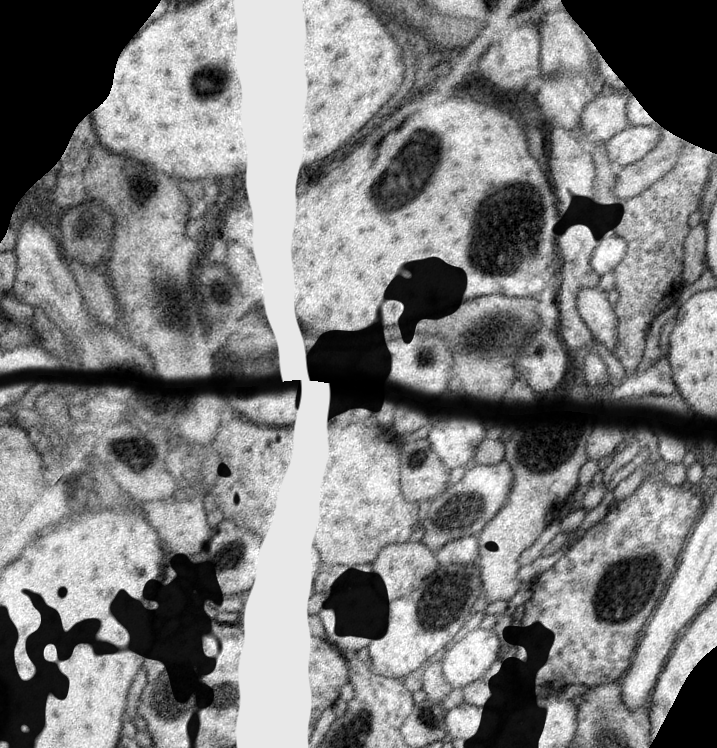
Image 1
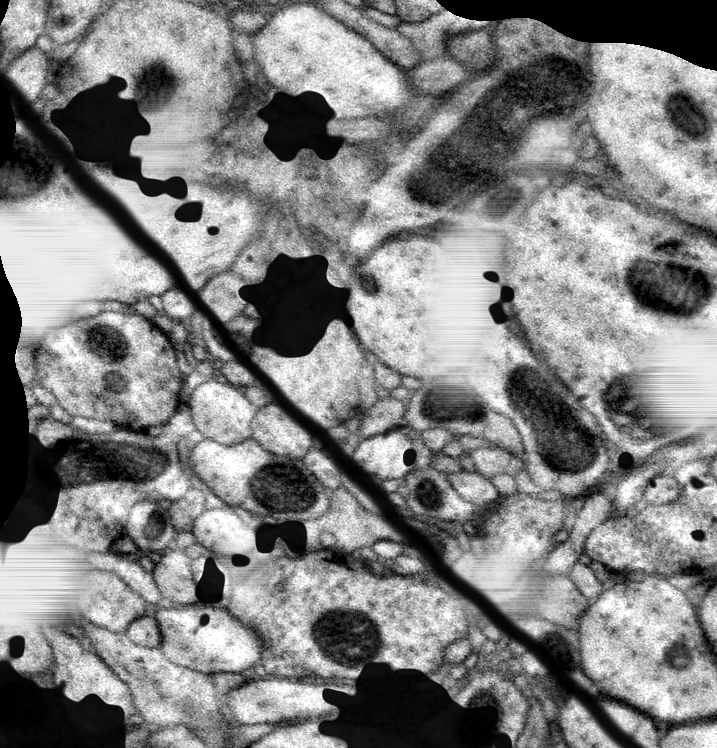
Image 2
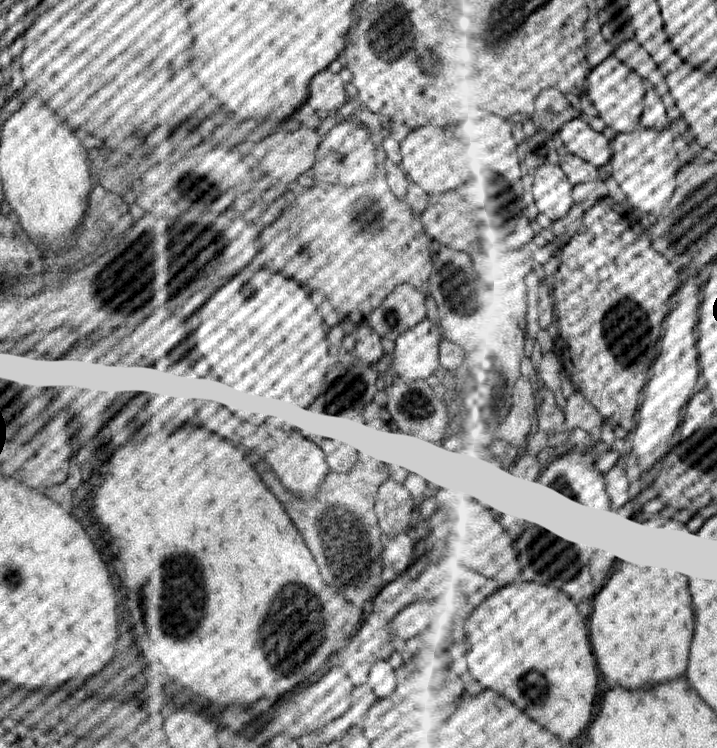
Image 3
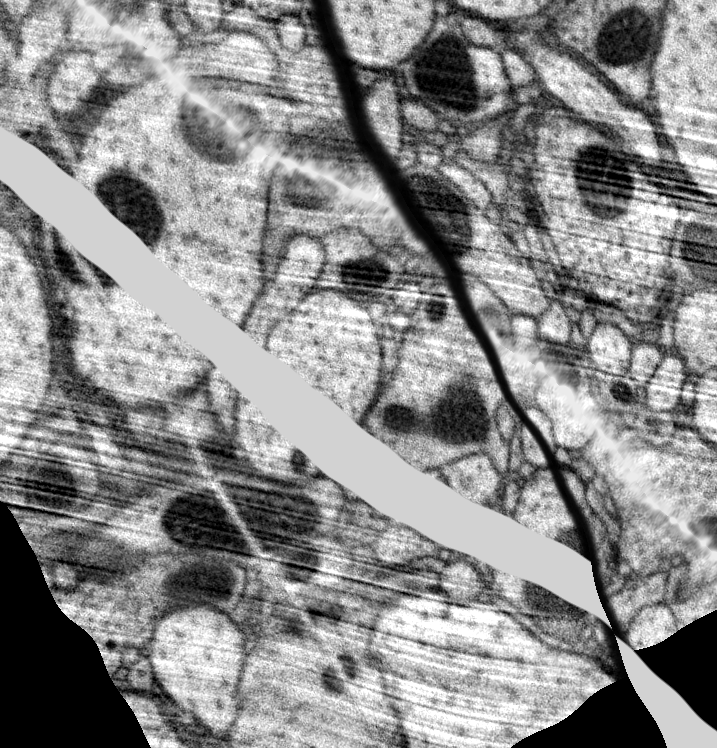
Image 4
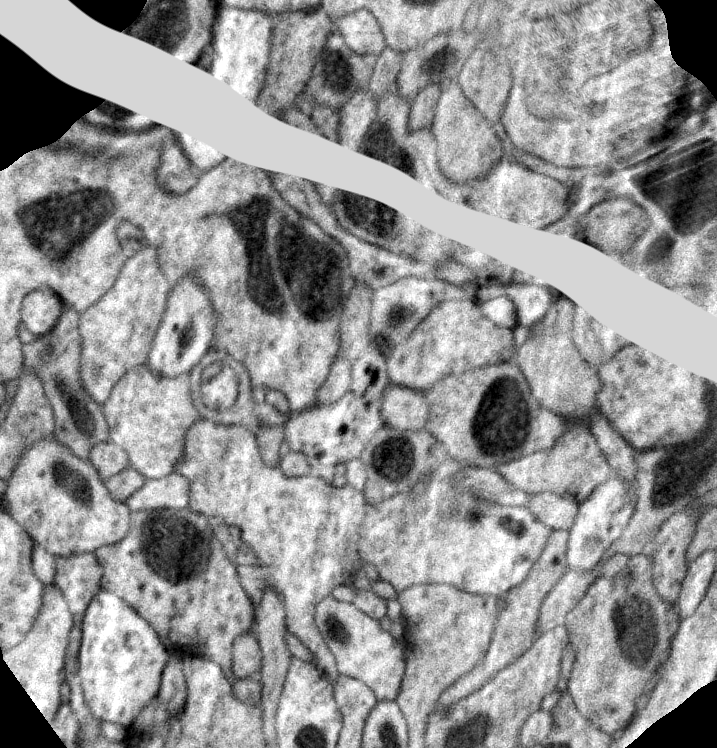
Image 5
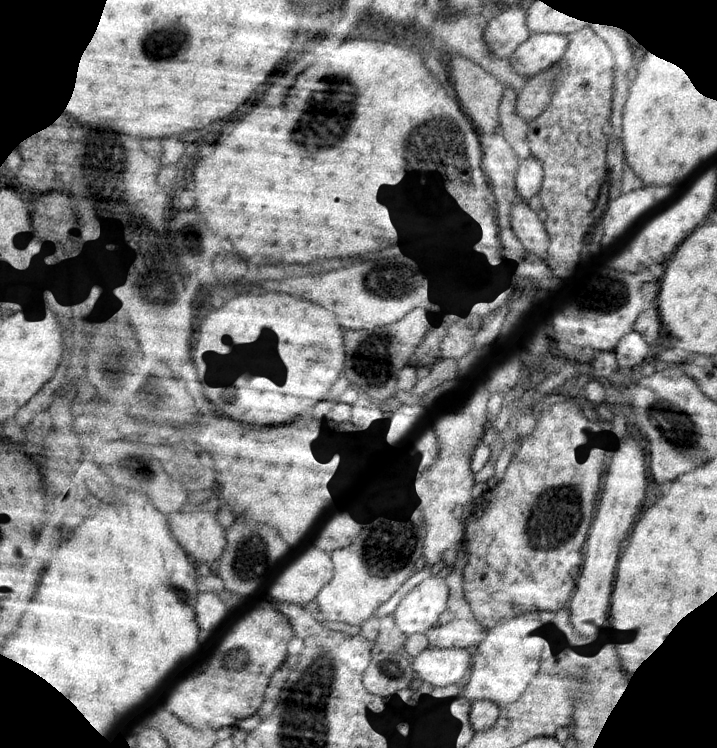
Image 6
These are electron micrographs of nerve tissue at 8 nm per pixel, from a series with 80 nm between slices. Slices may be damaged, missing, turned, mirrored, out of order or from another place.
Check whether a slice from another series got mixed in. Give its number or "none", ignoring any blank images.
5

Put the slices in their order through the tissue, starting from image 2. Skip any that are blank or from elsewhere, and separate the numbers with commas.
2, 6, 1, 3, 4

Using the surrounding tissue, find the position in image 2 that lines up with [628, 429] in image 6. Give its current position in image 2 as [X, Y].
[455, 690]

